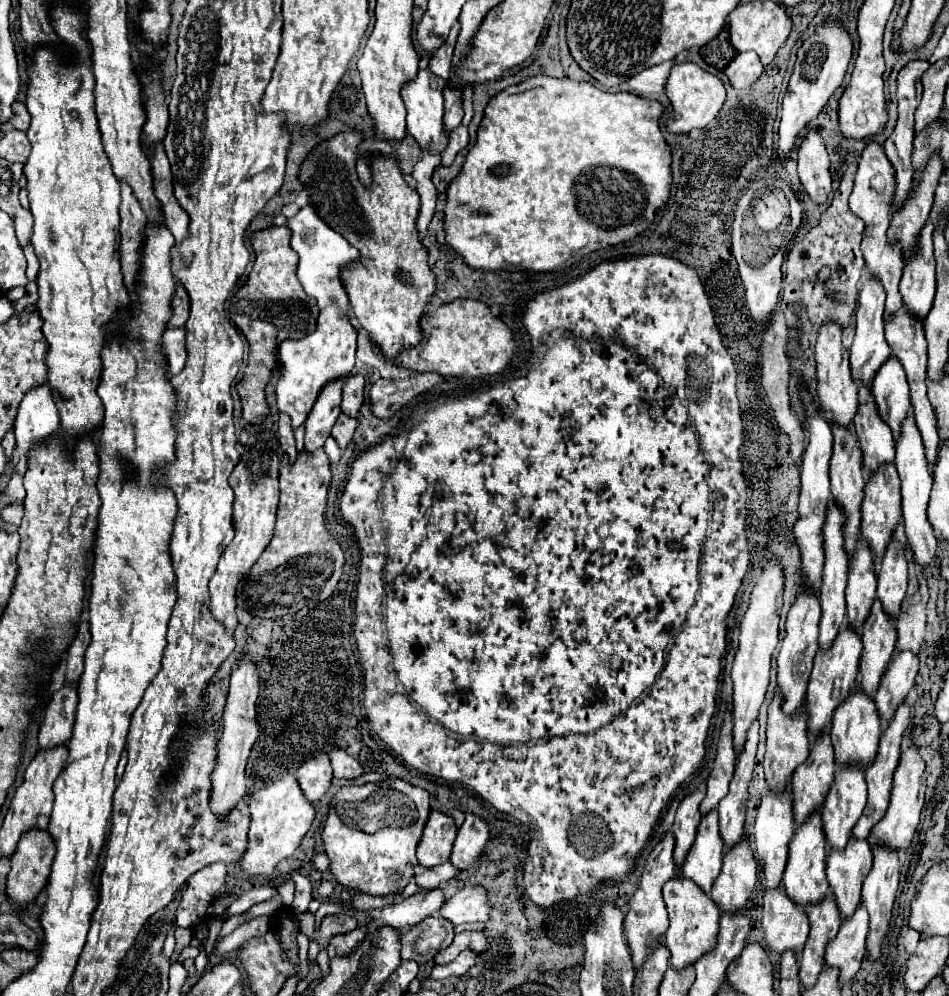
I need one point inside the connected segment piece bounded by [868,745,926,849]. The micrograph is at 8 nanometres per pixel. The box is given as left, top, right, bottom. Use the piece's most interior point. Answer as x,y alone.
897,828

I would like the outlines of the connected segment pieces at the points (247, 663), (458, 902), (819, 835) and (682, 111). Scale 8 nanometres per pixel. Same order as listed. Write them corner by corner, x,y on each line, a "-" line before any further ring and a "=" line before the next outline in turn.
240,657
238,667
230,677
230,693
222,717
222,737
218,743
218,767
212,773
212,799
210,807
218,815
226,815
244,795
244,767
254,741
258,739
256,723
256,699
258,699
258,665
246,657
=
464,887
458,893
446,897
442,907
438,909
438,917
450,921
452,925
486,921
488,913
490,905
486,903
486,891
482,887
=
814,811
802,825
798,825
790,845
788,845
788,865
784,869
784,889
790,899
794,899
800,907
808,903
818,903
824,899
828,891
826,881
826,837
822,829
820,813
=
690,61
672,67
670,79
666,83
666,95
672,103
672,117
666,121
666,129
670,133
688,133
692,129
706,127
726,101
726,91
722,81
716,75
702,71
696,63

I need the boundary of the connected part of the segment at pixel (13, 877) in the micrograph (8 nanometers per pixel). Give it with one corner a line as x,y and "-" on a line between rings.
28,831
16,853
10,857
12,869
8,873
6,895
16,905
26,905
34,901
36,895
46,887
50,865
54,859
54,841
48,831

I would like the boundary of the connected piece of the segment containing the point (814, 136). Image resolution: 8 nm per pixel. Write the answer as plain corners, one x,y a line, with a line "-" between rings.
818,131
806,133
798,147
798,175
810,199
824,203
832,189
832,177
826,145

